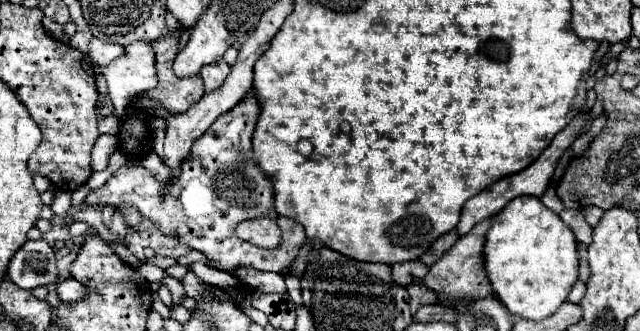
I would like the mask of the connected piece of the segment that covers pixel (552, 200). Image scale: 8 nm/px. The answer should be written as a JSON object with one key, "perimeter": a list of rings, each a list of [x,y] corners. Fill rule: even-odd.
{"perimeter":[[[548,187],[548,191],[540,197],[542,201],[544,201],[544,205],[546,207],[550,207],[554,213],[560,213],[564,207],[562,207],[562,201],[560,201],[560,197],[556,195],[556,191],[554,191],[554,187]]]}

